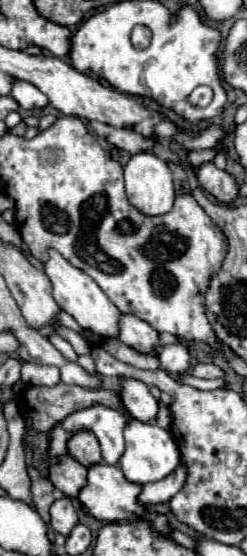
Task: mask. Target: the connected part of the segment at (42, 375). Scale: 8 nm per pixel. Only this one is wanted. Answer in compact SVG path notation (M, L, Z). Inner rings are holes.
M24 362L20 380L26 384L34 384L34 386L54 386L60 382L60 376L58 376L58 368Z

